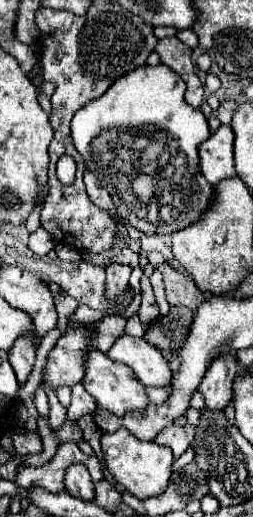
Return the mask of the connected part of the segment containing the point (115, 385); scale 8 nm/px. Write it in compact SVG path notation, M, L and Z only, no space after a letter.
M99 349L87 351L85 377L83 377L81 383L87 389L87 393L97 401L99 407L103 407L103 409L107 409L115 415L123 415L123 413L129 413L129 411L135 411L135 409L145 409L147 403L149 403L147 395L145 395L145 387L139 383L135 373L131 373L131 369L127 365L109 359Z

